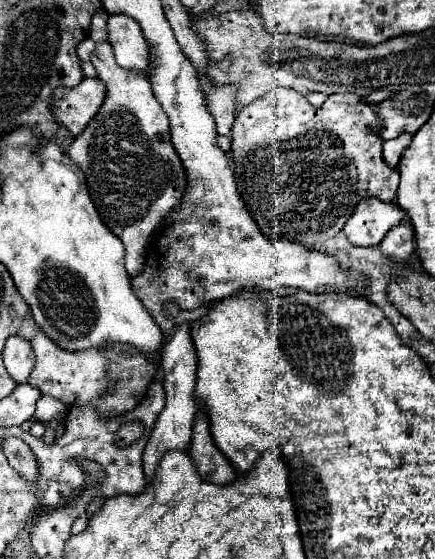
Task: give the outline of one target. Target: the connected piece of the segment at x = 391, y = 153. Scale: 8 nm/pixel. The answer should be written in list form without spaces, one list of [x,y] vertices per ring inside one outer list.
[[[404,133],[402,137],[396,137],[394,141],[386,141],[386,143],[384,143],[382,157],[384,157],[384,161],[386,161],[392,169],[398,167],[400,155],[402,155],[402,151],[410,145],[410,141],[412,141],[412,135],[406,135],[406,133]]]

